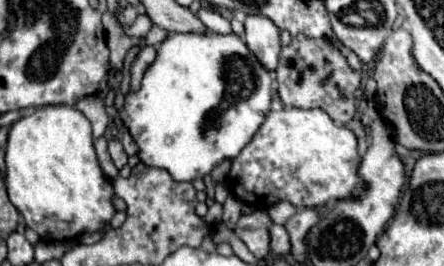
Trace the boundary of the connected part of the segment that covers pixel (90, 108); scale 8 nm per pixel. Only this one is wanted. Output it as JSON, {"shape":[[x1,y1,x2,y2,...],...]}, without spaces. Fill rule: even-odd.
{"shape":[[95,95,91,97,83,97,75,103,75,107,79,111,83,111,87,115,87,119,91,121,92,134,94,138,101,137,107,129,107,112,103,101]]}

